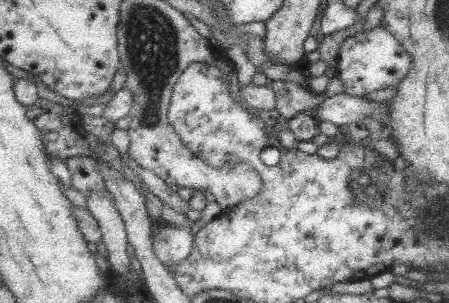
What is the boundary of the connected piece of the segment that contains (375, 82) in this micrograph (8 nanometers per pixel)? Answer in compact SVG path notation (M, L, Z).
M359 31L339 44L335 76L341 81L343 93L362 97L386 86L399 86L403 78L410 74L412 61L402 43L389 31Z

